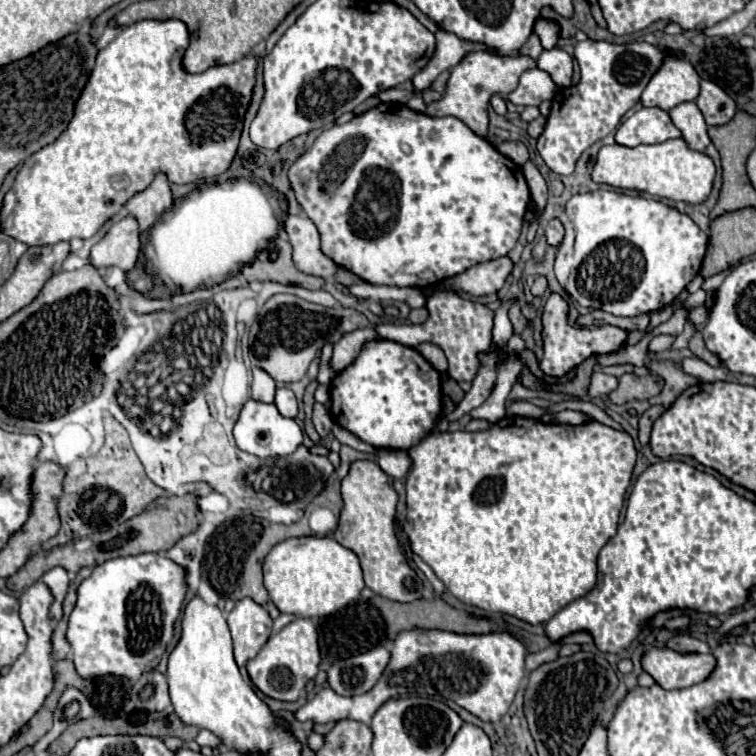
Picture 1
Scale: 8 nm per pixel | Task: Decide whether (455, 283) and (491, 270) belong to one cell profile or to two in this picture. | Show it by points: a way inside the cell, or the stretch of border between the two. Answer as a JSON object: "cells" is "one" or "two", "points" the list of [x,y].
{"cells":"one","points":[[473,281]]}

